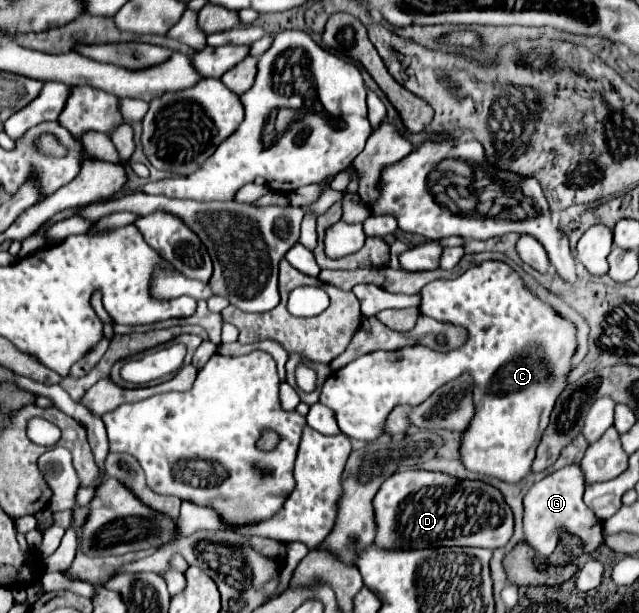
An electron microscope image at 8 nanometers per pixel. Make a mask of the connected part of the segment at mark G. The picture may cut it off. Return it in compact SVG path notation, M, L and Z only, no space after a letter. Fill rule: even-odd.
M568 465L562 467L550 475L546 475L542 481L534 483L526 497L524 497L524 543L530 545L538 555L548 557L560 537L560 529L578 535L582 541L586 541L586 553L592 553L602 543L602 521L594 517L594 513L584 505L584 477L580 471L580 465Z

